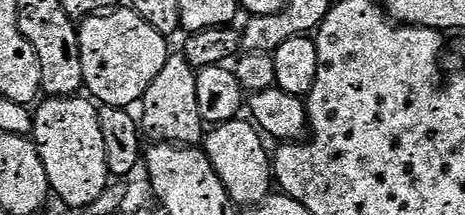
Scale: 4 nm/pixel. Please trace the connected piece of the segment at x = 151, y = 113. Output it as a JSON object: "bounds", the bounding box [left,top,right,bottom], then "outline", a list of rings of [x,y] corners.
{"bounds":[140,54,204,146],"outline":[[[172,54],[164,62],[164,70],[156,74],[156,82],[148,86],[140,101],[140,124],[147,133],[150,131],[154,135],[155,141],[194,146],[203,139],[204,125],[200,118],[200,105],[196,102],[197,77],[196,69],[181,54]]]}

